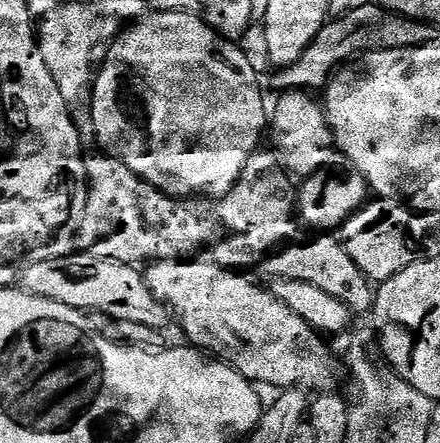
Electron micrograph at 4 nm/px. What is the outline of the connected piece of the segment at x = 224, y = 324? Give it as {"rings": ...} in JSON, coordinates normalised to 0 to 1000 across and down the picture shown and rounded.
{"rings":[[[370,589],[341,594],[327,605],[330,641],[348,655],[350,670],[377,686],[420,745],[436,781],[466,797],[482,797],[541,837],[577,869],[605,865],[627,878],[680,874],[705,887],[757,887],[780,847],[780,819],[757,804],[757,792],[736,774],[723,749],[689,716],[670,709],[620,666],[618,655],[582,648],[555,619],[527,607],[459,594],[455,589]]]}

